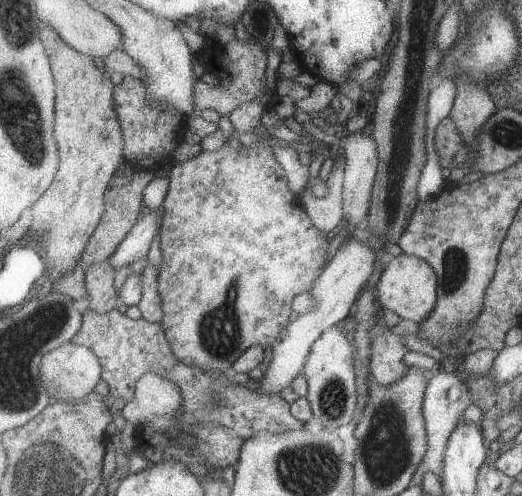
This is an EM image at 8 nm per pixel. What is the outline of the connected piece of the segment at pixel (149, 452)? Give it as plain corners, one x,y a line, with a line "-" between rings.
86,310
83,323
72,341
78,346
90,347
100,357
102,379
109,385
110,395
120,397
128,404
135,397
139,378
148,371
154,371
162,378
176,383
182,391
184,400
176,424
181,432
194,438
196,448
191,449
185,442
180,442
149,424
141,429
134,451
150,462
179,460
187,465
203,464
220,472
229,465
237,466
241,461
241,449
250,436
265,429
280,434
305,427
304,423
291,413
292,405
279,393
265,395
253,392
241,384
234,384
231,373
203,370
181,362
170,347
162,322
129,319
125,312
117,310
106,314

